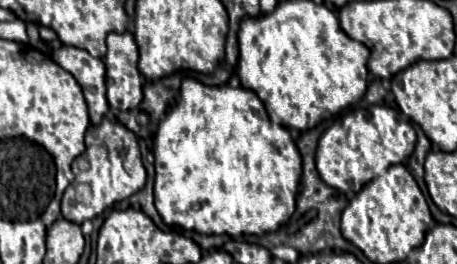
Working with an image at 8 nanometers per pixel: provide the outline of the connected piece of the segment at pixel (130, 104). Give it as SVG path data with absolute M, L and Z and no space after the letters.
M130 32L108 34L106 98L112 112L134 110L142 102L142 76L138 72L138 46Z

